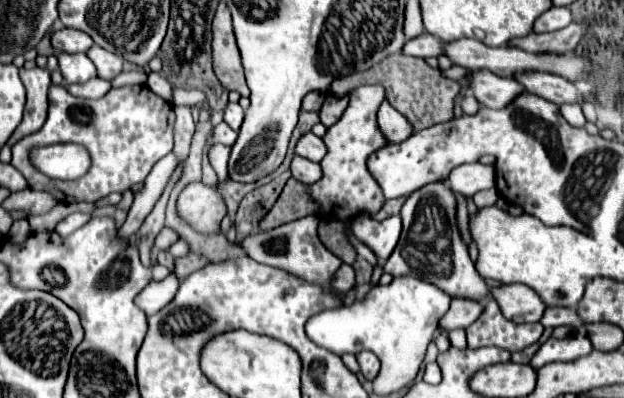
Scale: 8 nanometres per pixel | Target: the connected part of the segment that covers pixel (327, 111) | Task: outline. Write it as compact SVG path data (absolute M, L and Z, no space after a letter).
M327 96L325 98L325 104L323 104L323 108L321 108L321 112L319 112L319 116L321 116L321 124L325 124L327 128L329 126L333 126L339 118L341 118L341 114L343 114L343 110L347 108L347 98L335 98L335 96Z

